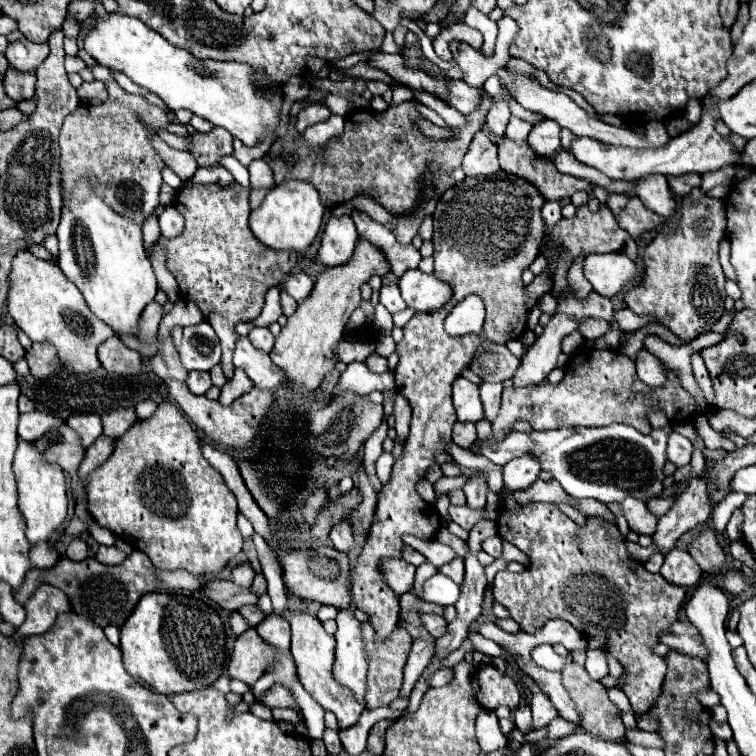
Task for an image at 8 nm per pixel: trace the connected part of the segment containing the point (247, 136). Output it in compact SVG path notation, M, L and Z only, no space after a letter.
M114 12L114 14L108 14L104 18L94 16L94 18L88 18L88 20L92 22L92 28L84 36L84 50L100 66L106 66L108 70L118 70L118 72L126 74L134 84L158 94L172 112L176 112L180 108L192 110L194 114L210 120L214 126L226 128L234 138L240 138L248 146L252 146L260 138L264 138L264 128L266 126L276 130L278 114L280 114L280 106L282 106L284 98L274 96L274 98L266 100L266 98L258 96L258 92L262 92L262 90L252 86L252 82L250 82L252 72L250 72L250 68L246 64L216 62L216 60L196 60L190 52L182 52L180 48L172 46L158 32L154 32L148 26L144 26L142 20L138 20L138 18L130 18L130 16L122 16L122 14Z

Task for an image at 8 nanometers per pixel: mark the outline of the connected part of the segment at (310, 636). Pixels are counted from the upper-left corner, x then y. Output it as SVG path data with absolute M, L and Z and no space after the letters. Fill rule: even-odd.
M284 610L282 616L290 622L290 630L292 630L292 656L294 656L294 664L296 664L296 674L300 684L310 692L310 696L324 708L336 714L338 718L338 726L350 728L352 724L358 722L364 706L356 704L356 698L352 696L352 692L348 692L346 688L340 688L336 684L336 680L332 680L332 660L334 660L334 636L330 636L322 622L308 614L308 612L292 612L292 610Z

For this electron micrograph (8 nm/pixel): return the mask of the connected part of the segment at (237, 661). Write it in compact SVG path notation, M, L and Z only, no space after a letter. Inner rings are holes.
M248 628L234 642L228 662L228 674L230 678L254 686L254 682L272 666L274 660L276 660L276 650L268 650L268 646L258 638L256 630Z

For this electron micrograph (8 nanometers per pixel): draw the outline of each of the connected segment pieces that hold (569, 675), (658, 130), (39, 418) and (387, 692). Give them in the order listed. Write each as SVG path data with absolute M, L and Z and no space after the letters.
M572 660L566 662L564 670L562 670L562 686L568 690L572 702L576 704L576 710L578 714L582 716L582 724L580 728L592 736L600 736L602 740L622 740L624 738L624 724L622 724L622 718L620 718L620 710L610 702L608 694L606 694L606 688L598 682L598 680L592 680L586 672L584 666L578 666L574 664Z
M498 68L498 78L502 78L506 82L506 86L510 88L512 86L512 80L514 80L514 90L516 90L516 102L522 104L526 110L532 110L532 112L538 112L538 114L544 114L544 118L550 118L554 122L558 122L560 126L572 130L576 136L588 136L588 138L596 138L604 144L614 144L614 146L628 146L628 148L660 148L664 144L668 144L670 140L670 134L666 132L666 126L662 122L648 122L648 130L644 134L638 134L638 132L632 132L628 128L616 128L616 126L610 126L610 124L604 124L596 118L590 118L580 106L576 106L566 94L560 94L560 92L552 92L552 90L546 90L536 78L530 78L528 74L518 74L518 76L512 76L506 68Z
M28 412L28 414L20 414L20 422L18 422L18 436L22 440L28 440L28 442L34 442L38 438L42 438L48 430L52 428L58 428L62 426L64 420L60 420L58 416L54 414L48 414L48 412Z
M362 622L362 642L368 656L368 692L366 692L366 708L380 708L388 706L392 700L398 698L398 692L402 688L402 672L408 658L408 652L412 648L412 638L404 632L404 628L396 628L388 640L382 644L376 642L374 630L368 622Z

